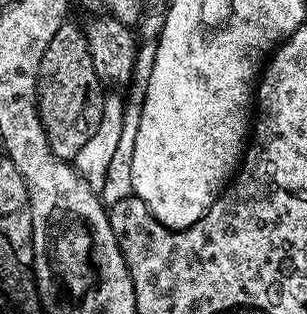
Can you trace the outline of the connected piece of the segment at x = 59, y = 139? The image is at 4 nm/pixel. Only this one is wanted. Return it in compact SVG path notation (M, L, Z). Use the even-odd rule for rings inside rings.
M72 23L58 26L58 34L50 38L46 54L42 54L40 75L36 78L36 105L47 140L52 143L54 154L69 162L75 161L79 150L98 130L106 99L106 88L98 78L98 70L94 70L94 58L90 58L83 27Z

